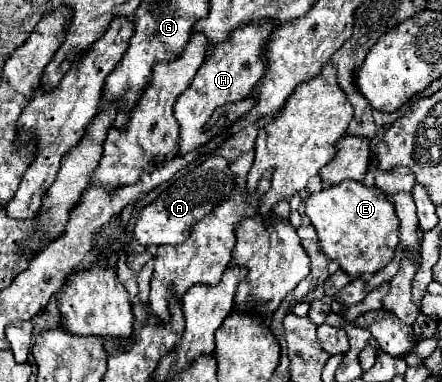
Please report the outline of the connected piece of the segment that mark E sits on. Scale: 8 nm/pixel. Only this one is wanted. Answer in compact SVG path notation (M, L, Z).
M344 180L326 190L312 192L306 200L306 216L320 238L324 254L336 260L350 276L374 274L396 254L400 222L394 206L378 188L368 188L356 180Z

